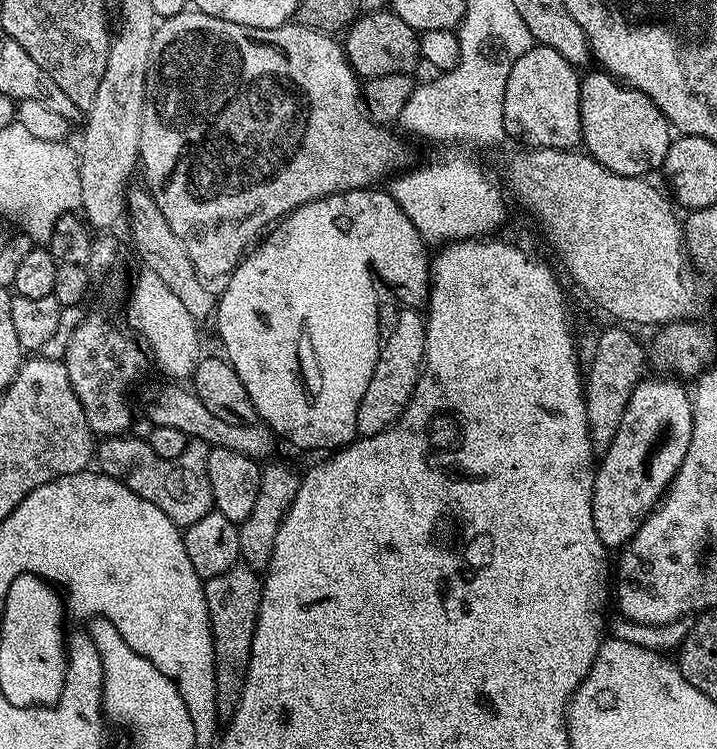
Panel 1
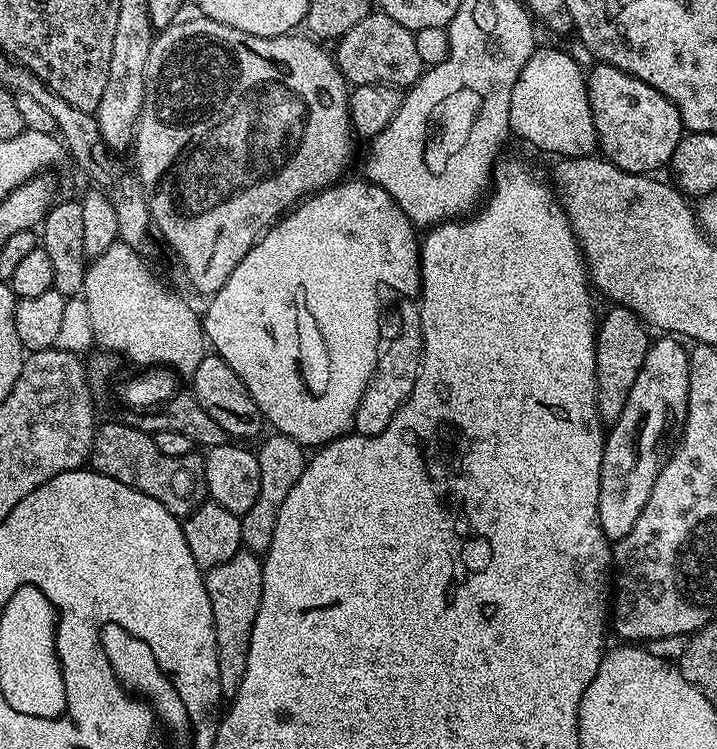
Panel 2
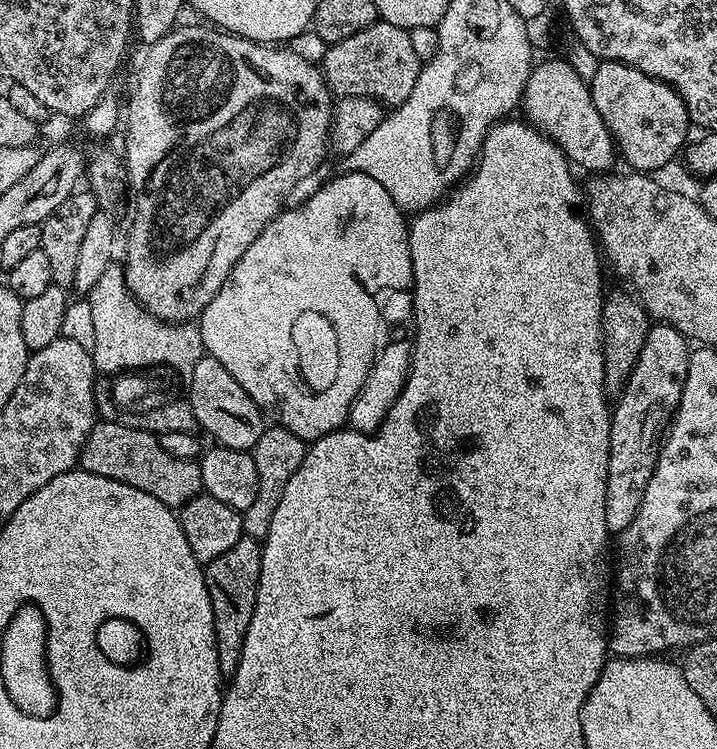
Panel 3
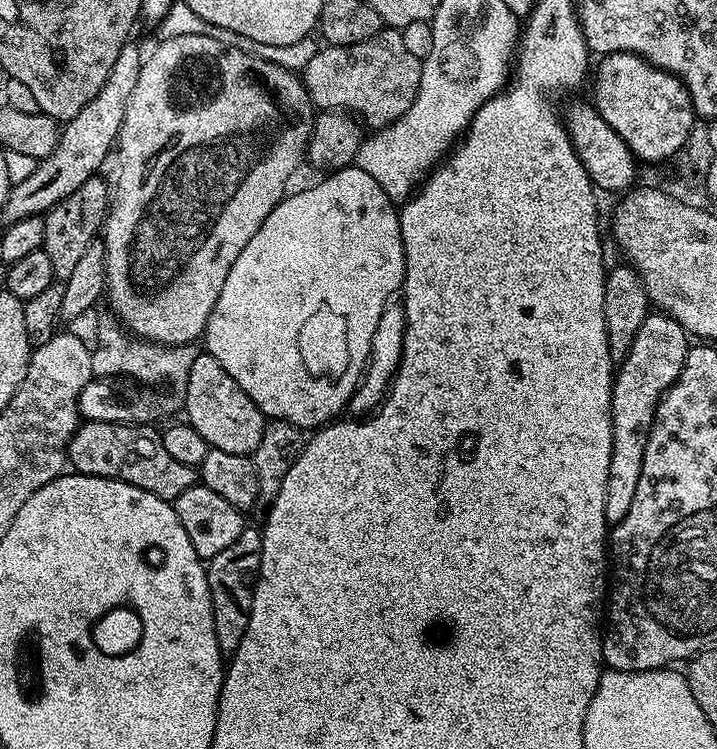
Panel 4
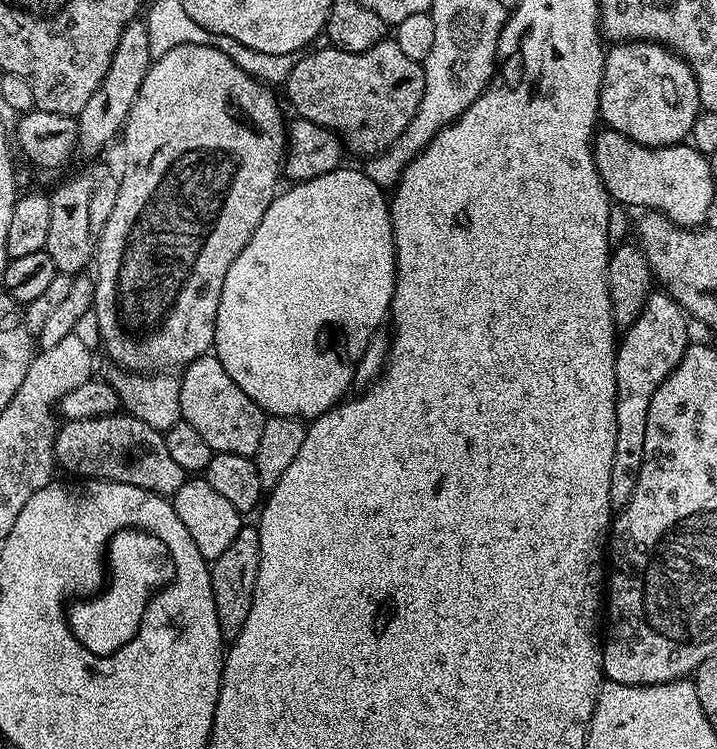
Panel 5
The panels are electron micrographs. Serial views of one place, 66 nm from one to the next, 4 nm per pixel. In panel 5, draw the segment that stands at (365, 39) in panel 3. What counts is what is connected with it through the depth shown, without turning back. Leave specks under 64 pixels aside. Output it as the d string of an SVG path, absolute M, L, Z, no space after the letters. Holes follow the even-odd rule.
M395 39L379 40L370 50L361 52L343 52L331 46L323 46L317 52L309 51L309 56L301 55L296 61L294 70L290 70L288 79L282 85L282 91L288 95L295 115L301 120L309 120L340 137L345 149L361 158L377 156L385 152L394 141L410 126L414 114L418 110L418 102L422 102L424 93L424 66L414 58L406 58L402 50L398 50Z

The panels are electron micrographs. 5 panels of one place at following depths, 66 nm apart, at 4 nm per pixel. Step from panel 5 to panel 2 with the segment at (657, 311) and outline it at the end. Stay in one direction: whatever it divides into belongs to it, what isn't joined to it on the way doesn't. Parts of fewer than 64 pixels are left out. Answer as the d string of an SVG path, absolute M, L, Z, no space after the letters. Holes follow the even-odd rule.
M664 334L659 338L651 341L642 370L634 378L634 386L630 386L626 406L622 406L622 414L618 414L606 432L598 486L598 518L612 542L630 534L634 522L638 522L638 514L642 514L642 506L646 506L654 482L658 482L658 474L688 409L689 349L683 348L675 335Z

